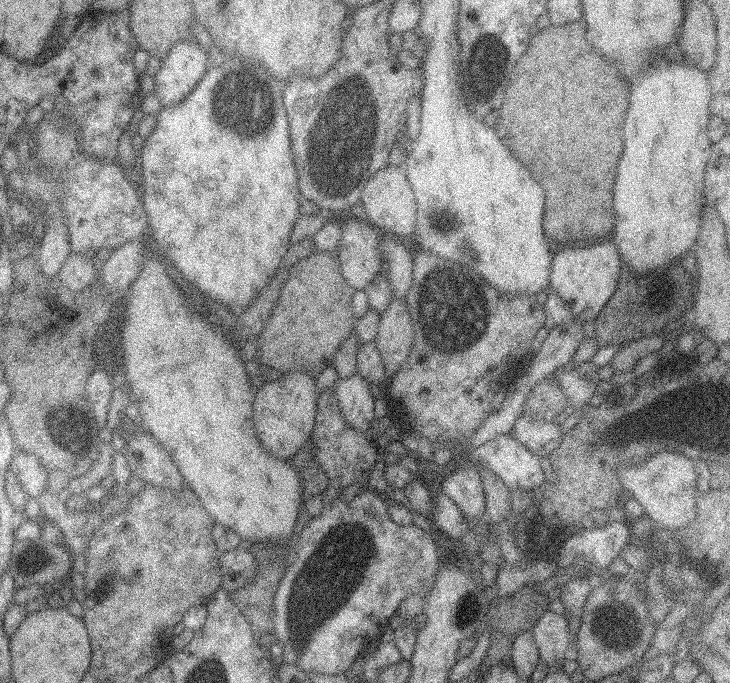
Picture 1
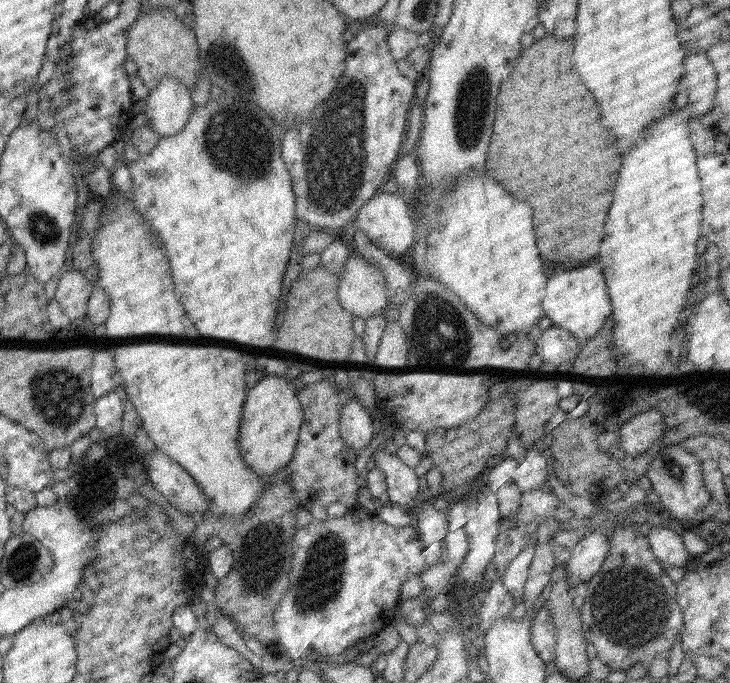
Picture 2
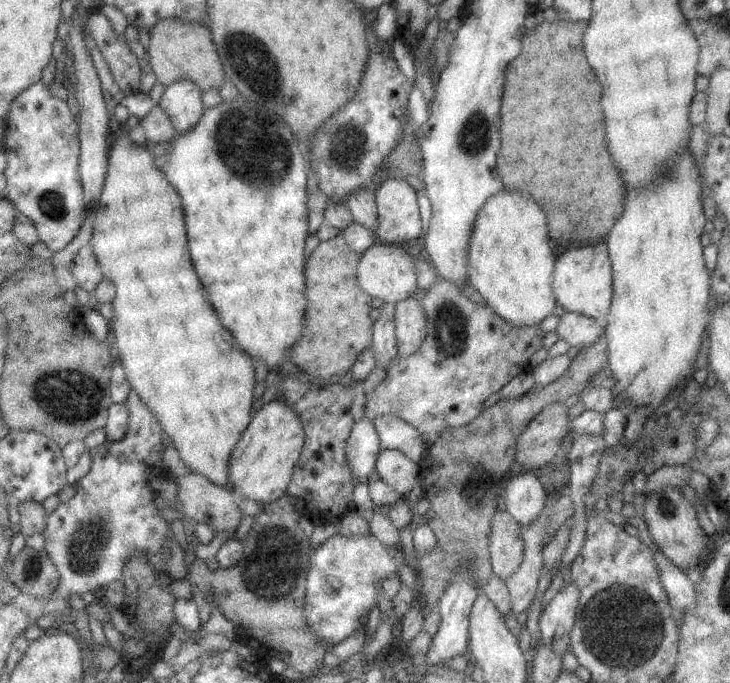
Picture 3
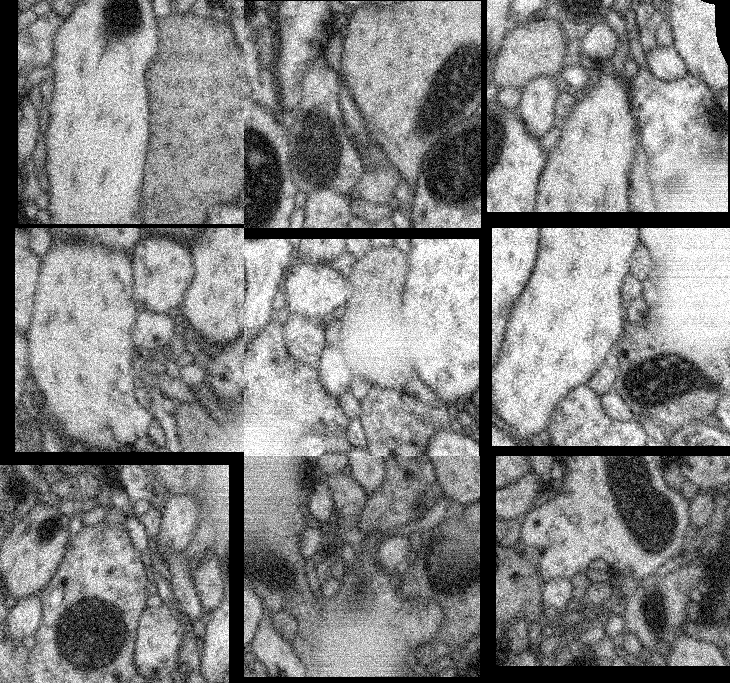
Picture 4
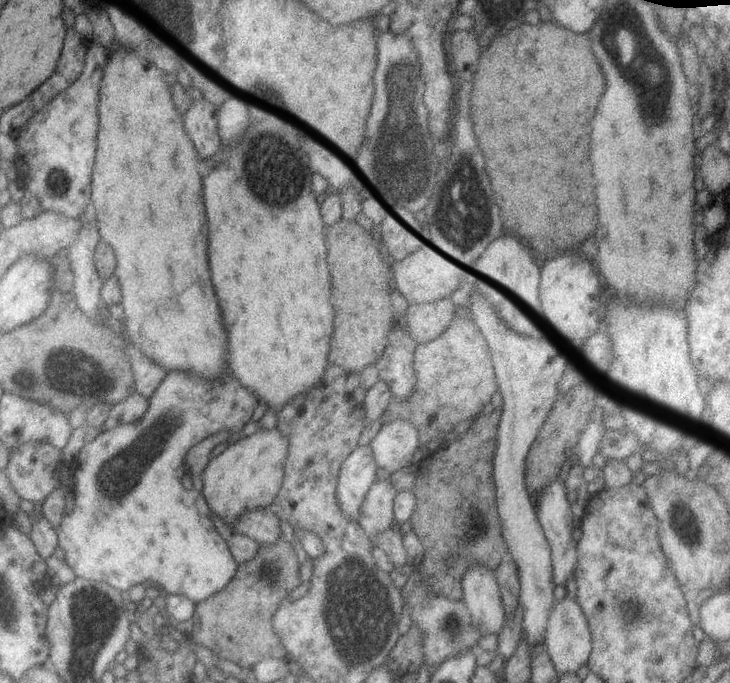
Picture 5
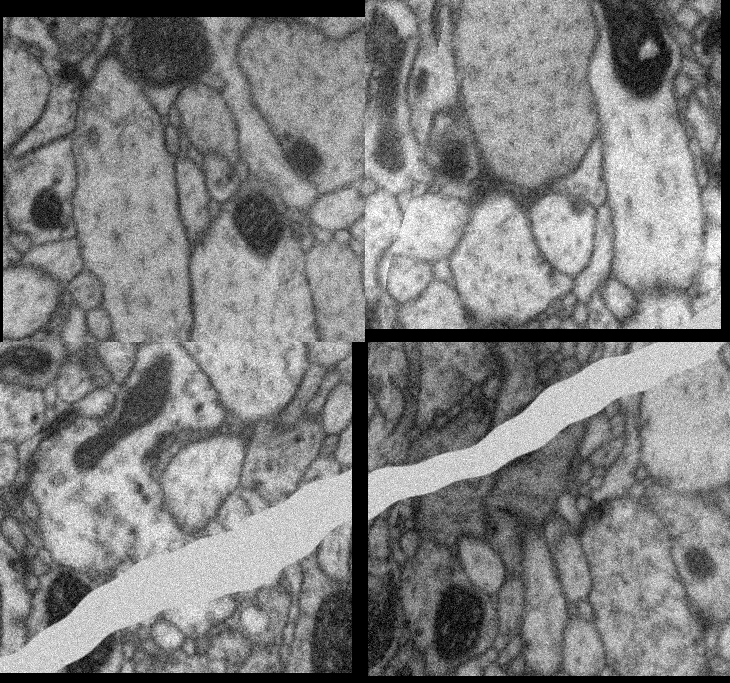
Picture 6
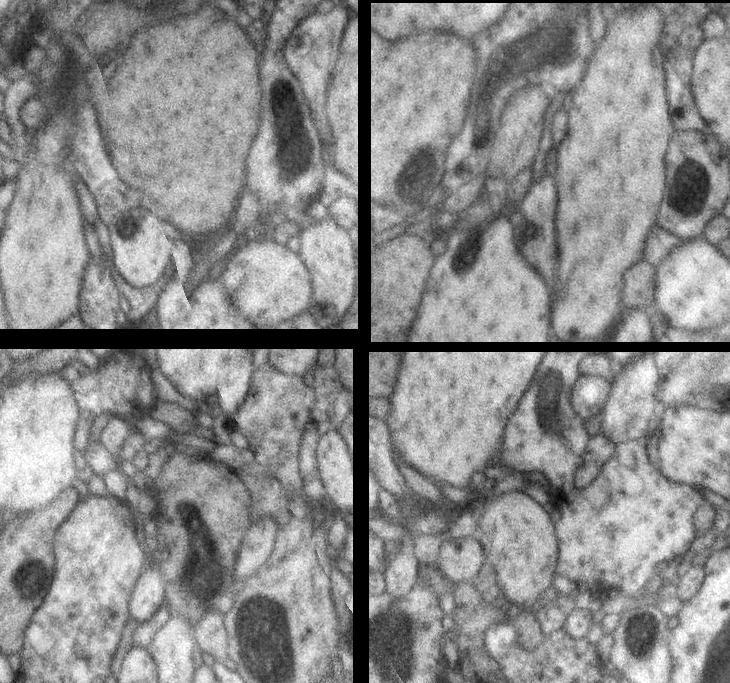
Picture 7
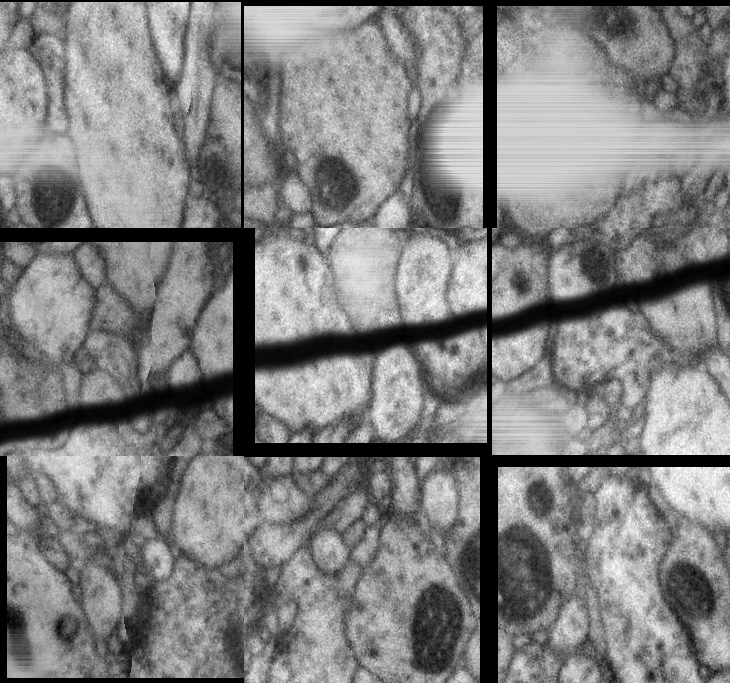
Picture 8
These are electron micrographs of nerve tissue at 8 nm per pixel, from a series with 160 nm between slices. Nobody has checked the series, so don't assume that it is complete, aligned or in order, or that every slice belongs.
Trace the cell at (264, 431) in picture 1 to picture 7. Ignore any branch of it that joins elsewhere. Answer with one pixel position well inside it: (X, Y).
(518, 537)

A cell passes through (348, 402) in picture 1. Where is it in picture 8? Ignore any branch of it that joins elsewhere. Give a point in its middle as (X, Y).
(328, 548)

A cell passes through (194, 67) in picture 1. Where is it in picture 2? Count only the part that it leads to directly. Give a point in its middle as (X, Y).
(166, 109)

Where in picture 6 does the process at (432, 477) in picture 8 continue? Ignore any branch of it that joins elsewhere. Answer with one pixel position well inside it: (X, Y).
(487, 572)

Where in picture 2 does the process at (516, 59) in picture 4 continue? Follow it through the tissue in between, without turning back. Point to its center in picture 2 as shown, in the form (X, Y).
(158, 42)

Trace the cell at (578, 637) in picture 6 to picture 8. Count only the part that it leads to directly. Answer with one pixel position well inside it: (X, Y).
(578, 677)

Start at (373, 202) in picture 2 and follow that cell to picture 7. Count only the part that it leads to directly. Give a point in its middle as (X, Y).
(328, 251)

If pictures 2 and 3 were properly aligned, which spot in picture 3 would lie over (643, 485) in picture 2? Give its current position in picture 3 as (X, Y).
(633, 508)

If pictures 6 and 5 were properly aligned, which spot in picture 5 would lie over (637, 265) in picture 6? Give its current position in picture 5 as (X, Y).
(632, 327)

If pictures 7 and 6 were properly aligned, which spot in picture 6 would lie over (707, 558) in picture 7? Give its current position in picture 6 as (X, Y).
(2, 519)

